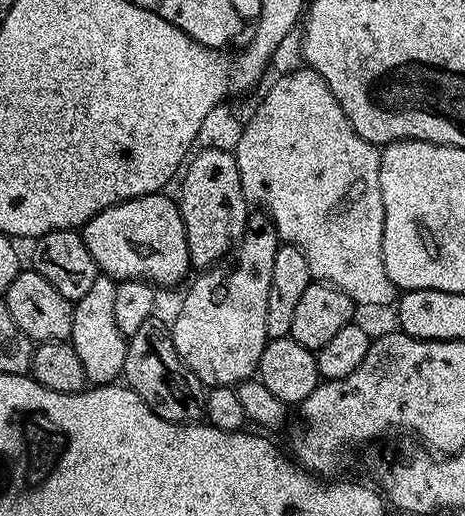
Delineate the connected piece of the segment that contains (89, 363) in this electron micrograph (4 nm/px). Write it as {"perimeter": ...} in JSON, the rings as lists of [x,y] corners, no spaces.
{"perimeter":[[[96,274],[93,286],[85,293],[85,297],[76,299],[73,303],[73,329],[69,342],[77,357],[81,357],[81,369],[85,369],[85,377],[91,385],[114,384],[122,376],[125,365],[128,336],[117,329],[117,317],[113,317],[113,304],[117,294],[115,285],[116,280],[111,276]]]}

